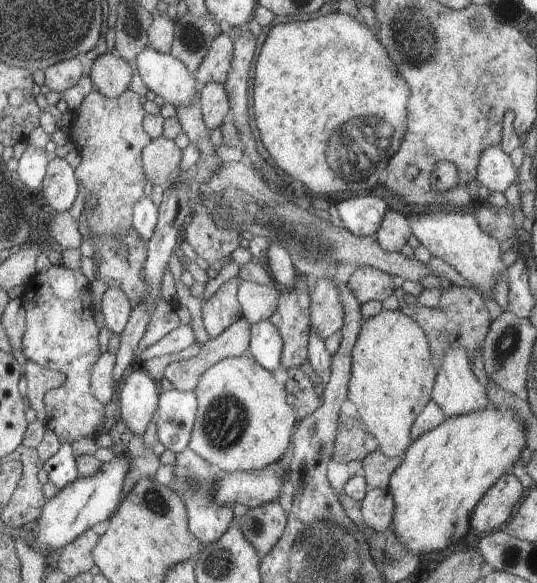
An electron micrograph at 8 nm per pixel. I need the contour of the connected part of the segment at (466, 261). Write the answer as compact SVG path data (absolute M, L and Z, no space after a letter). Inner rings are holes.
M440 211L440 214L420 214L406 218L410 221L414 236L428 249L431 256L454 266L458 274L468 280L483 299L492 298L497 282L507 273L508 267L502 261L501 242L488 235L472 213L445 214Z

